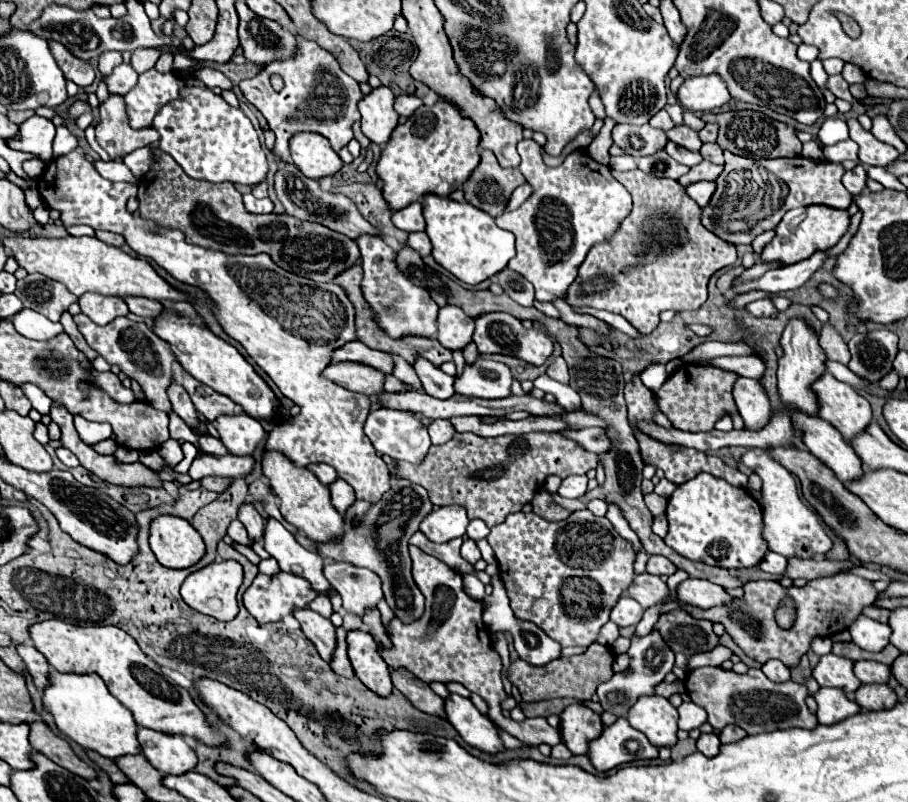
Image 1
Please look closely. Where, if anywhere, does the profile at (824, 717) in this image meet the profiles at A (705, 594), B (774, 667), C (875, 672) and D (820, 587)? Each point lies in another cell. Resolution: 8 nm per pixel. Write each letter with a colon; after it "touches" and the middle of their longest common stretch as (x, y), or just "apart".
A: apart
B: apart
C: apart
D: apart

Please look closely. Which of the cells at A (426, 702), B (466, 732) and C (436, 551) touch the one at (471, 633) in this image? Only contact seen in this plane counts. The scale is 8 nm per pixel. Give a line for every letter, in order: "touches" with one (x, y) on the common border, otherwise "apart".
A: touches (410, 675)
B: touches (492, 722)
C: touches (436, 558)

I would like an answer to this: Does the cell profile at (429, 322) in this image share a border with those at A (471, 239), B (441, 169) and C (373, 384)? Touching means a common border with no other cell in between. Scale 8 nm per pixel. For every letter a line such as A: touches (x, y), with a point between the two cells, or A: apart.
A: apart
B: apart
C: apart

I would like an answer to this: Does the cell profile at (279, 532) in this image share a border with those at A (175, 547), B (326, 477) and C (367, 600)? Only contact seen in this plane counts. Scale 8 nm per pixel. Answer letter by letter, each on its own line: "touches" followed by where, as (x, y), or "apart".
A: apart
B: apart
C: touches (325, 576)

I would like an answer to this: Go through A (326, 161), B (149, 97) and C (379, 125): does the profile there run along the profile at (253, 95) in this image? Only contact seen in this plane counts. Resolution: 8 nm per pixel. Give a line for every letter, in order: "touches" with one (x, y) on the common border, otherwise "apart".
A: touches (325, 138)
B: apart
C: touches (358, 108)

